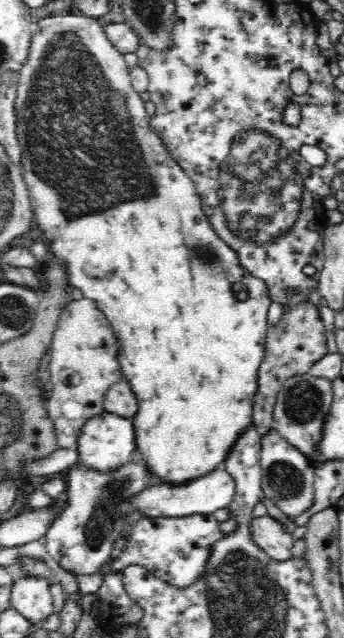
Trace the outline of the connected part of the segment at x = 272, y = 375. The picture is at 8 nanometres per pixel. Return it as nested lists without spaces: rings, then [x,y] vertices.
[[[310,300],[293,307],[282,315],[277,324],[271,325],[265,342],[264,360],[258,369],[258,388],[252,406],[252,423],[259,430],[261,437],[265,437],[272,428],[273,408],[283,384],[295,376],[308,373],[313,364],[328,352],[325,325],[318,309]]]

